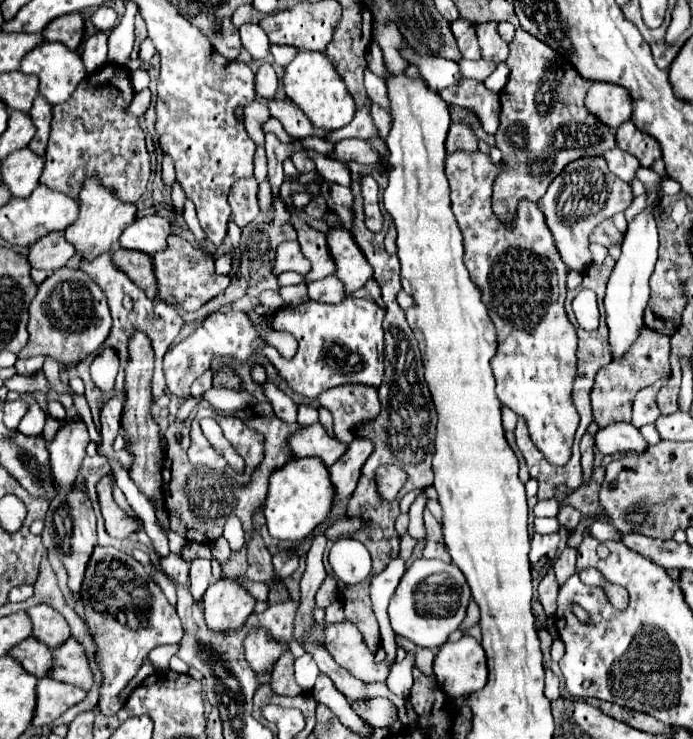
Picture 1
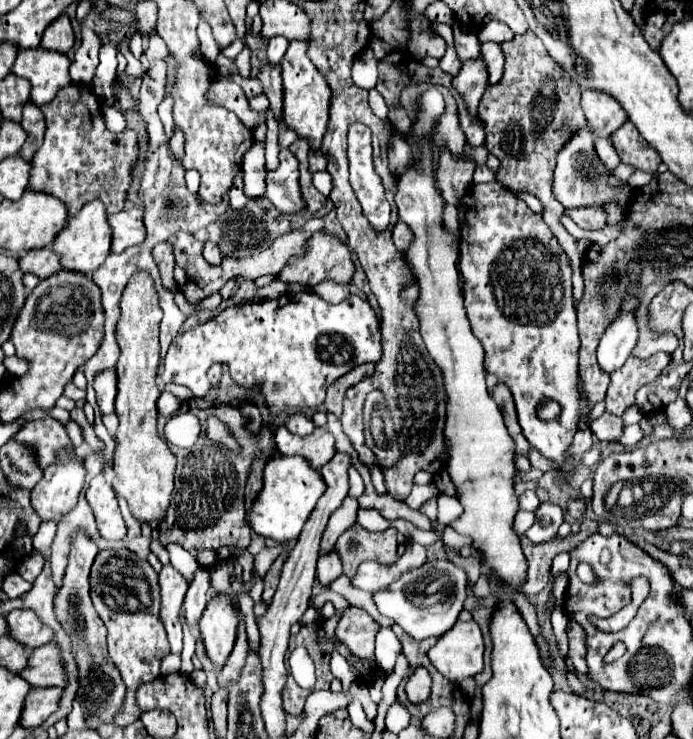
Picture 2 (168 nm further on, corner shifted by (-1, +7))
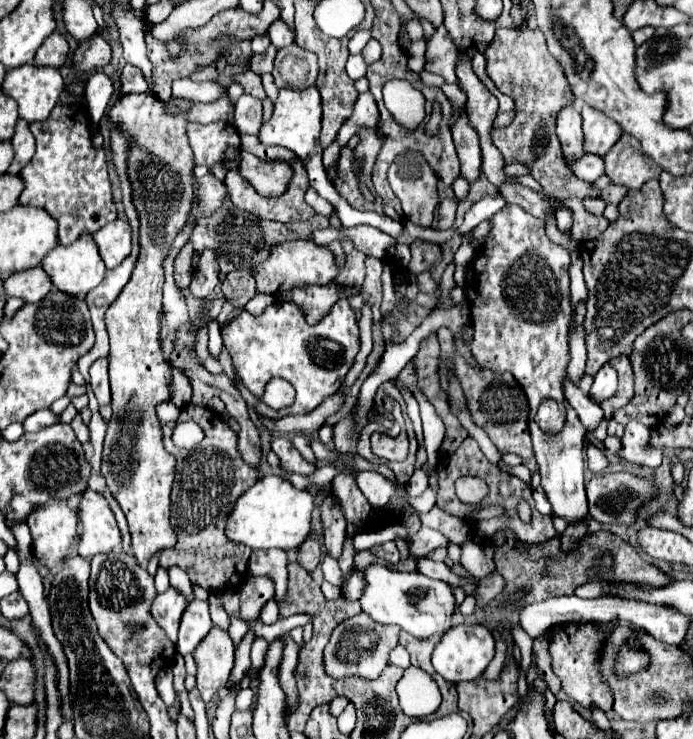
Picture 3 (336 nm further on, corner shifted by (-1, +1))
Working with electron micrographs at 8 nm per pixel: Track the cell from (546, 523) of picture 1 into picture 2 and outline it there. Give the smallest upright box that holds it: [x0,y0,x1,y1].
[514,511,535,535]

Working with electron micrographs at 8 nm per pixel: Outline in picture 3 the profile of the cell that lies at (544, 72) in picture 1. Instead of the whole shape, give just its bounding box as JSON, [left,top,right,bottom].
[485,30,609,240]

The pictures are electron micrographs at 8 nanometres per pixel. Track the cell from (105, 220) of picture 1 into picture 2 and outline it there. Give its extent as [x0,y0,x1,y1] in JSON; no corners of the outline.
[53,200,111,274]

